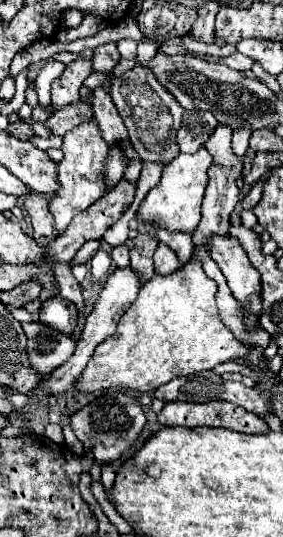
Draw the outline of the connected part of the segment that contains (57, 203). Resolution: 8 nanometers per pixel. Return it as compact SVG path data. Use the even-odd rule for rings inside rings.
M94 119L80 123L74 131L68 131L62 143L64 159L58 163L58 185L60 189L50 199L50 213L54 215L56 229L62 233L70 219L74 219L78 213L86 211L92 203L96 203L104 195L104 181L102 181L102 169L104 159L108 155L108 143L102 139L102 131Z

